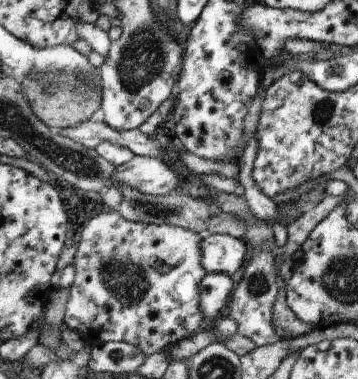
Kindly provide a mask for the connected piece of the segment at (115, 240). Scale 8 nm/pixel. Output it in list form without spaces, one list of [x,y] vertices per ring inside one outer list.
[[[116,209],[98,215],[95,221],[86,223],[82,227],[82,233],[80,233],[80,240],[73,259],[76,278],[69,291],[70,299],[65,305],[64,324],[78,327],[82,331],[84,339],[95,339],[96,346],[110,341],[125,341],[137,347],[142,347],[144,353],[148,355],[170,349],[170,345],[176,345],[178,341],[194,336],[194,333],[200,329],[202,319],[204,319],[202,305],[200,304],[200,287],[202,286],[203,276],[207,272],[204,271],[203,265],[200,264],[200,243],[202,240],[203,233],[196,233],[196,231],[190,231],[190,229],[178,226],[132,222],[124,219]]]

